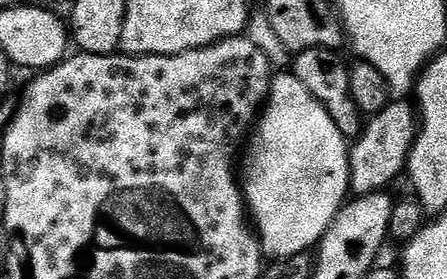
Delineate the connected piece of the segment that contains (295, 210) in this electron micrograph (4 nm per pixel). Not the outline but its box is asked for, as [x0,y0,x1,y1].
[238,74,349,261]

